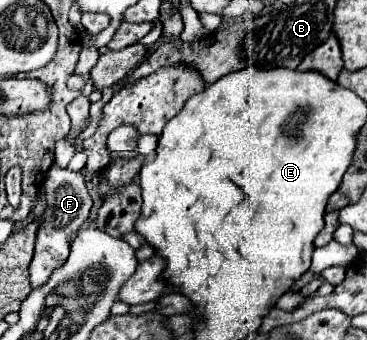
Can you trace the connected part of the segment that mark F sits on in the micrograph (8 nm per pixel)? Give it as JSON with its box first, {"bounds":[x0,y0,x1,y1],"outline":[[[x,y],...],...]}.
{"bounds":[30,166,92,286],"outline":[[[52,166],[46,176],[44,176],[44,188],[46,188],[46,216],[38,226],[36,234],[36,248],[34,248],[34,258],[30,262],[30,282],[32,286],[44,284],[48,276],[52,274],[52,268],[60,266],[70,252],[70,240],[72,236],[82,228],[82,224],[90,216],[92,208],[92,198],[86,188],[86,180],[82,172],[72,172],[68,168],[56,168]]]}

